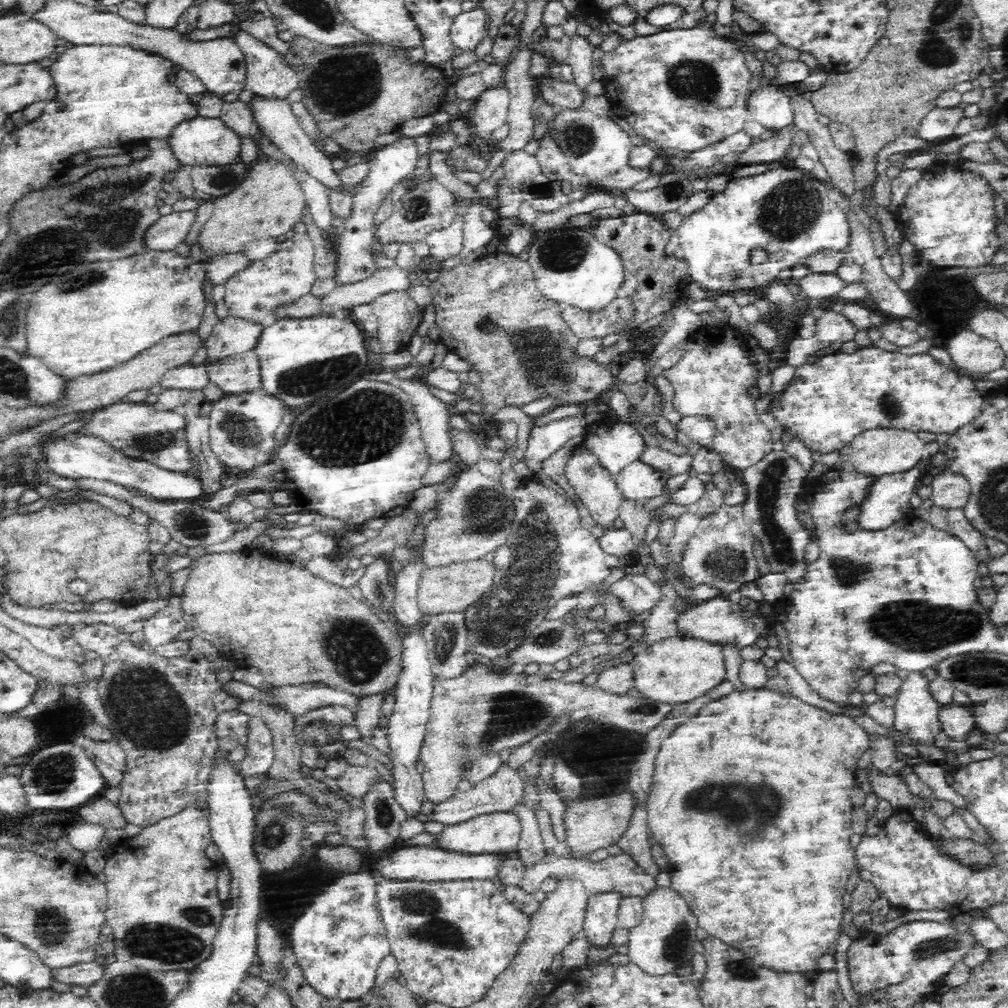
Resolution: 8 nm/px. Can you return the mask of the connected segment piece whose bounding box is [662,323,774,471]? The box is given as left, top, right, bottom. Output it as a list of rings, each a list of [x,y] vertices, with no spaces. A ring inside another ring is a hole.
[[[729,323],[718,326],[702,325],[690,338],[681,342],[685,350],[683,357],[676,366],[662,370],[662,375],[666,377],[674,387],[673,406],[682,415],[686,416],[708,416],[716,424],[716,434],[710,448],[715,450],[730,468],[741,471],[748,470],[762,462],[772,452],[771,434],[768,428],[761,422],[755,411],[755,401],[748,394],[751,387],[756,387],[757,371],[750,366],[752,364],[751,352],[746,343],[746,337],[737,328]]]

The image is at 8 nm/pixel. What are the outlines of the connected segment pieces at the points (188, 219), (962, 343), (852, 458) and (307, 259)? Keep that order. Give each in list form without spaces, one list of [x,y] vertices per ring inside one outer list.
[[[196,209],[172,211],[171,214],[161,216],[150,226],[145,234],[148,249],[168,253],[174,251],[178,244],[182,244],[196,220]]]
[[[966,327],[948,338],[946,349],[953,364],[974,373],[1002,368],[1007,357],[997,340],[976,334]]]
[[[876,428],[873,430],[866,430],[857,435],[857,438],[852,440],[849,445],[848,460],[854,465],[854,469],[860,473],[881,477],[886,474],[895,474],[900,472],[907,472],[918,465],[920,460],[923,460],[926,455],[924,452],[925,443],[920,439],[917,433],[908,430],[894,429],[894,428]]]
[[[296,232],[294,236],[279,243],[276,253],[264,260],[251,261],[250,266],[237,272],[223,285],[225,295],[223,301],[228,307],[230,317],[244,318],[252,322],[264,320],[282,304],[290,304],[300,296],[308,294],[316,280],[314,273],[314,252],[306,252],[306,242],[312,240],[308,233]]]

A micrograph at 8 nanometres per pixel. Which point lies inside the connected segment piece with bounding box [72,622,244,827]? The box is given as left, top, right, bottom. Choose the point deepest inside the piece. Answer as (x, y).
(163, 710)

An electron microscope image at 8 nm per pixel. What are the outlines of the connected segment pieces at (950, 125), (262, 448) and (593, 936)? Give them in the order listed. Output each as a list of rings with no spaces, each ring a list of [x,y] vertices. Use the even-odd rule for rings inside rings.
[[[931,106],[928,114],[919,122],[914,136],[928,142],[950,138],[954,135],[954,128],[964,117],[964,111],[959,107]]]
[[[250,392],[224,395],[214,402],[209,413],[209,446],[215,458],[224,466],[241,473],[272,462],[278,450],[277,428],[284,414],[284,404],[268,394]]]
[[[617,891],[589,894],[583,931],[590,946],[607,948],[612,931],[617,928],[617,916],[624,896]]]

